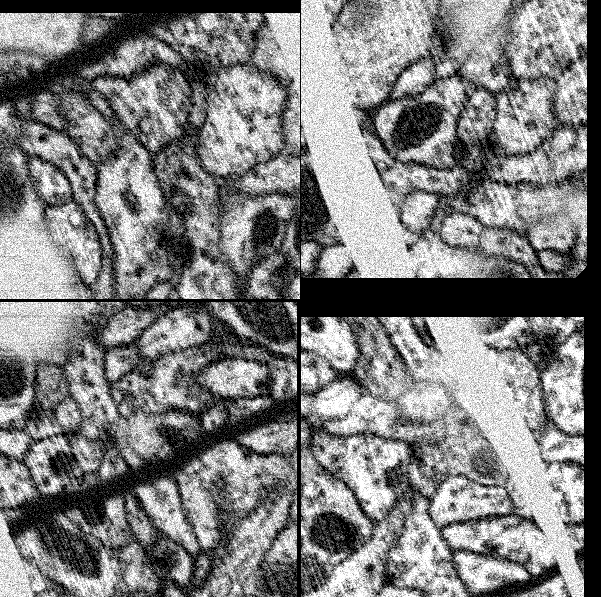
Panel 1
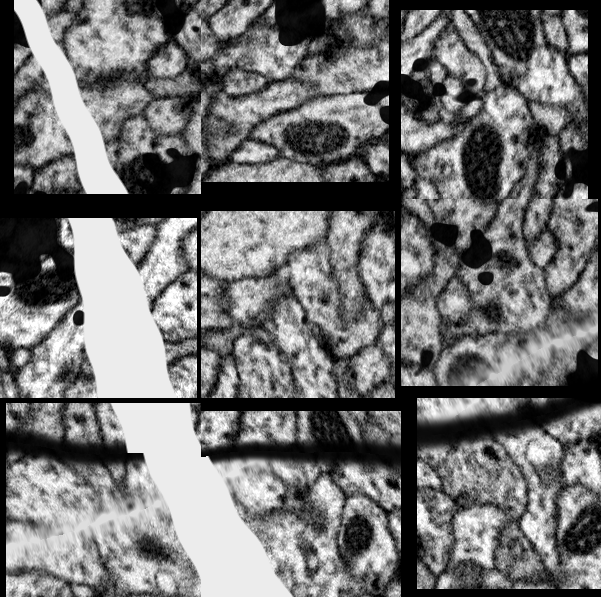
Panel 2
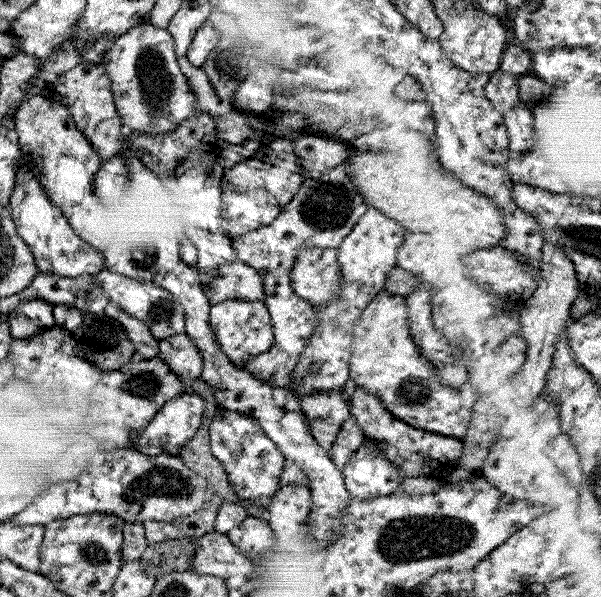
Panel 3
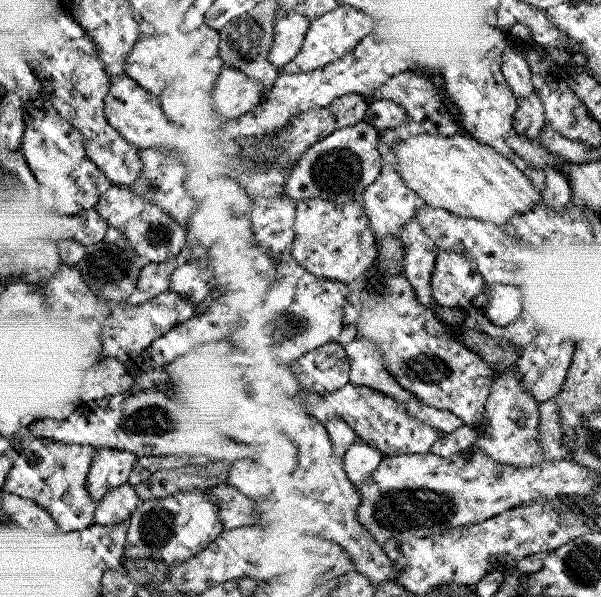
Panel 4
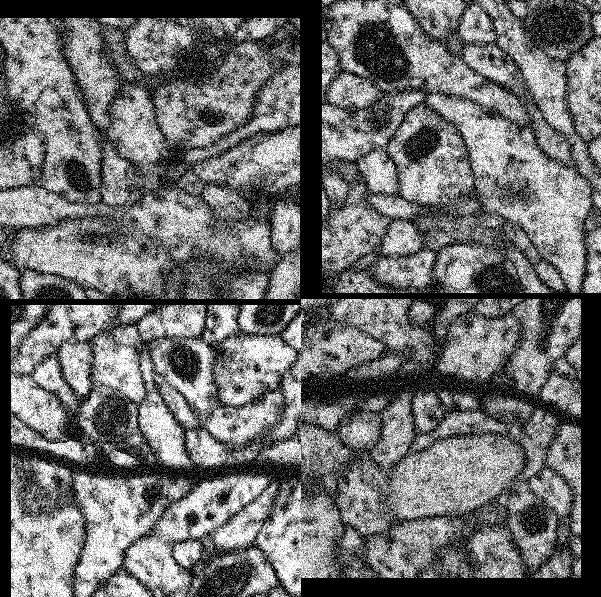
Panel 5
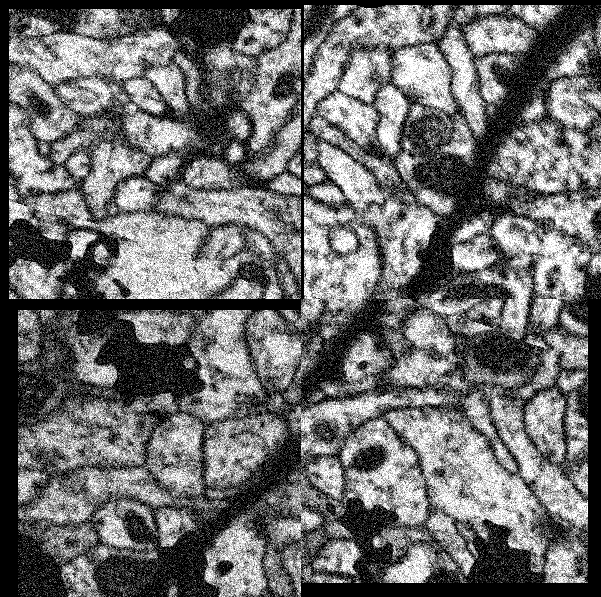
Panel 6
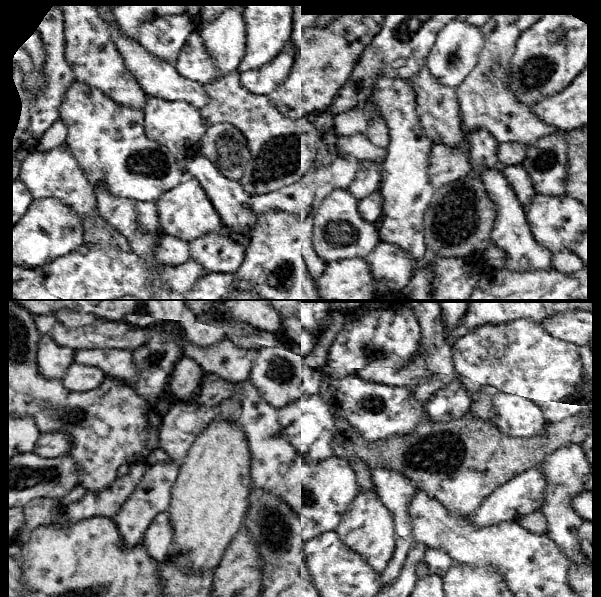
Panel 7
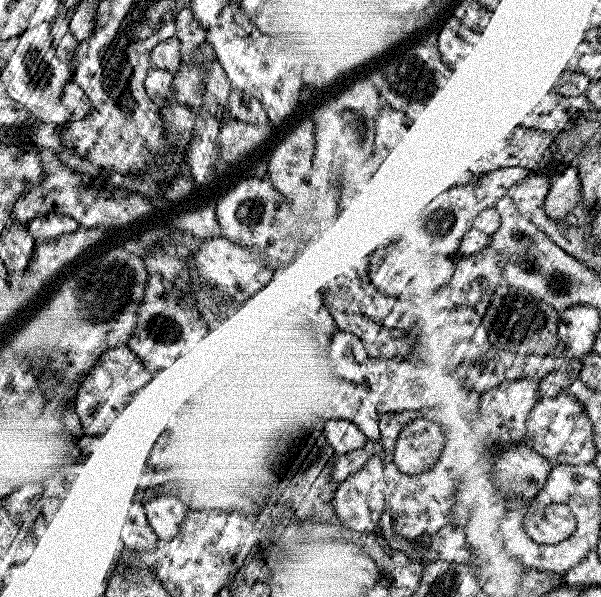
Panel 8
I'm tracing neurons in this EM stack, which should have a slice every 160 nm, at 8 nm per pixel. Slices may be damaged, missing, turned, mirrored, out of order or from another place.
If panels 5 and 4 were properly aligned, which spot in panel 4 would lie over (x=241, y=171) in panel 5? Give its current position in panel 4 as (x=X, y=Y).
(x=404, y=427)

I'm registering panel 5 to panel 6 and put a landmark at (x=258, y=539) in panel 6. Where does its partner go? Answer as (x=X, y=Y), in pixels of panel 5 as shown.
(x=259, y=223)

